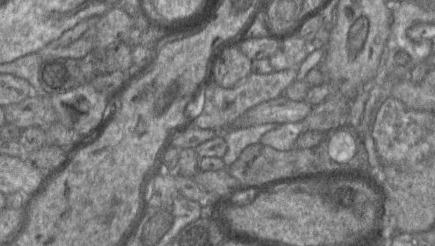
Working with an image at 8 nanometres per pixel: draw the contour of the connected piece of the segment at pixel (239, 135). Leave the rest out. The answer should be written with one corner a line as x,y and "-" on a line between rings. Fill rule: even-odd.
266,123
239,129
223,129
220,131
227,143
227,151
222,157
226,167
229,167
240,155
242,150
259,142
261,136
275,129
279,124

